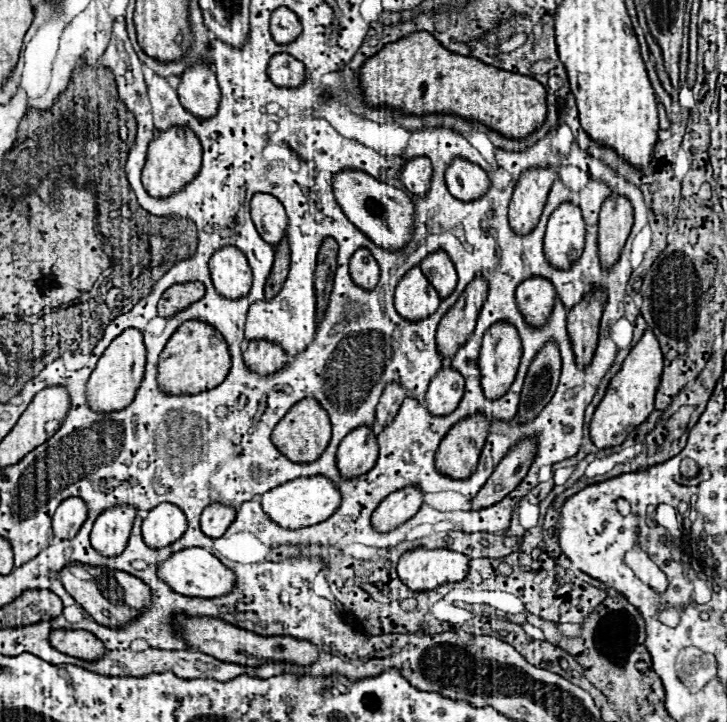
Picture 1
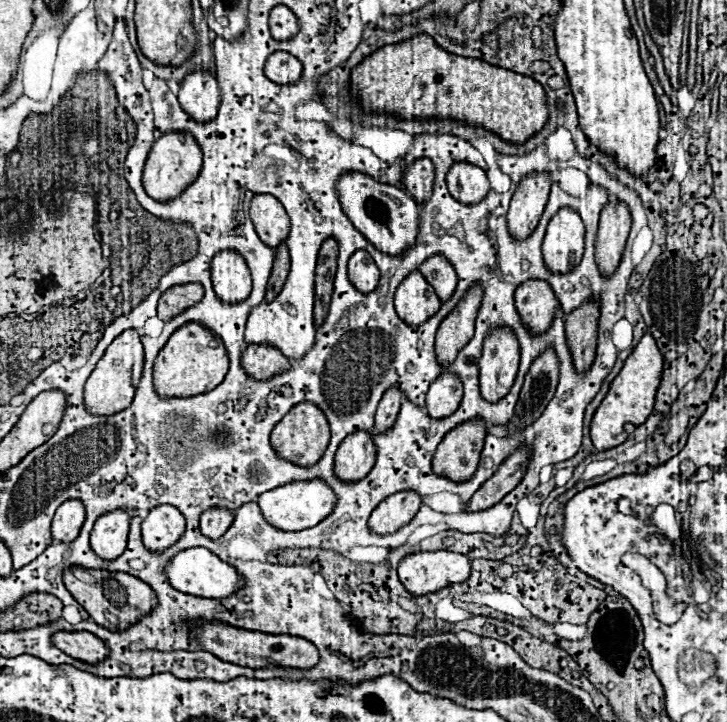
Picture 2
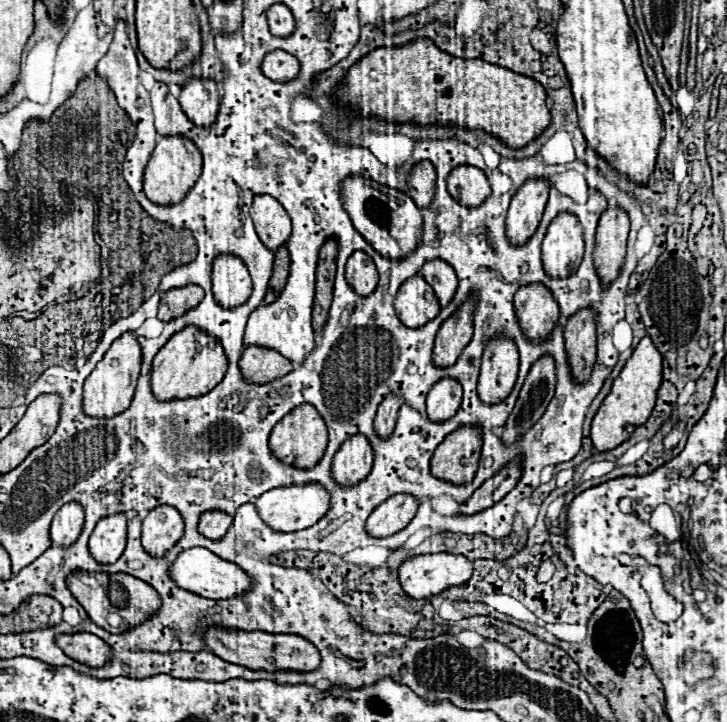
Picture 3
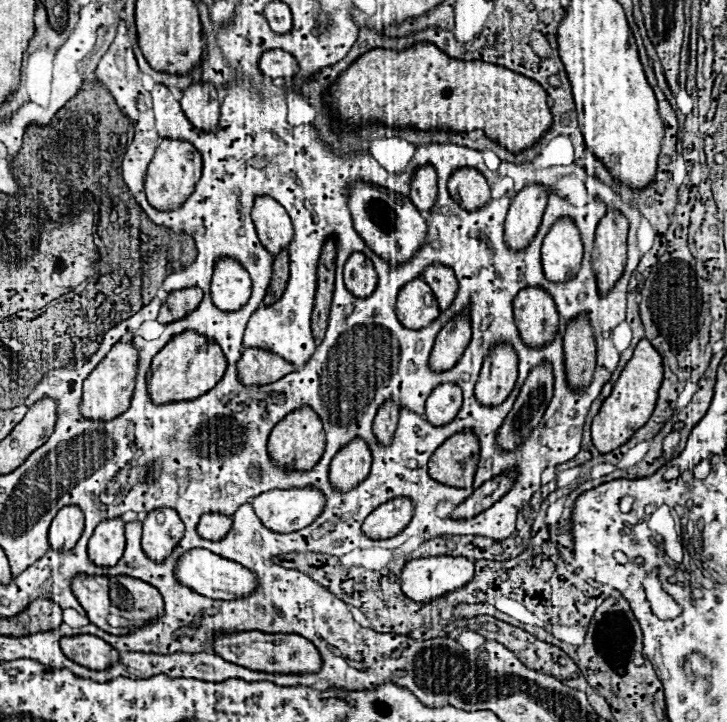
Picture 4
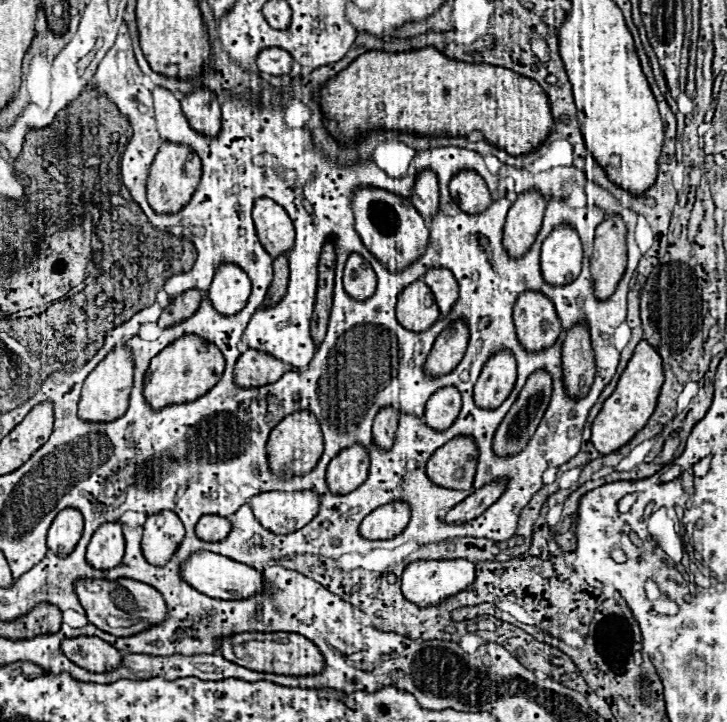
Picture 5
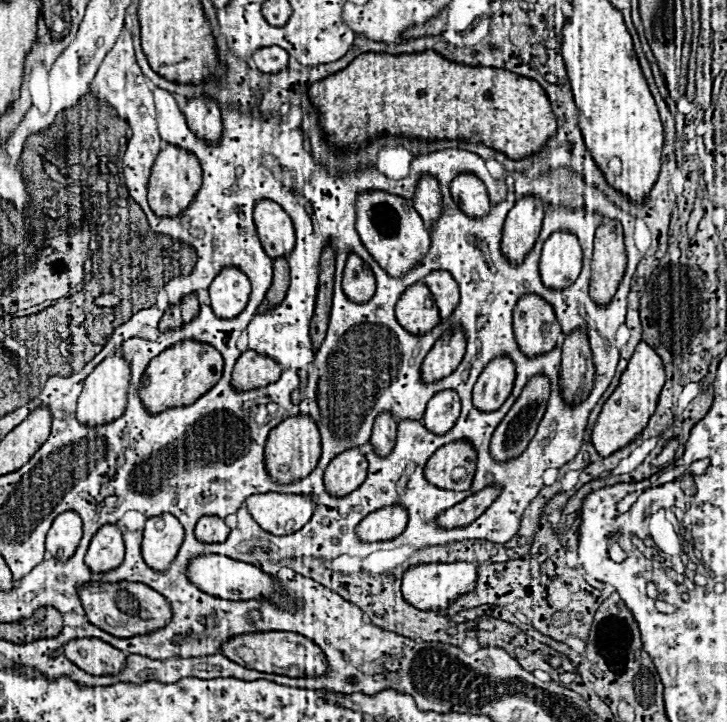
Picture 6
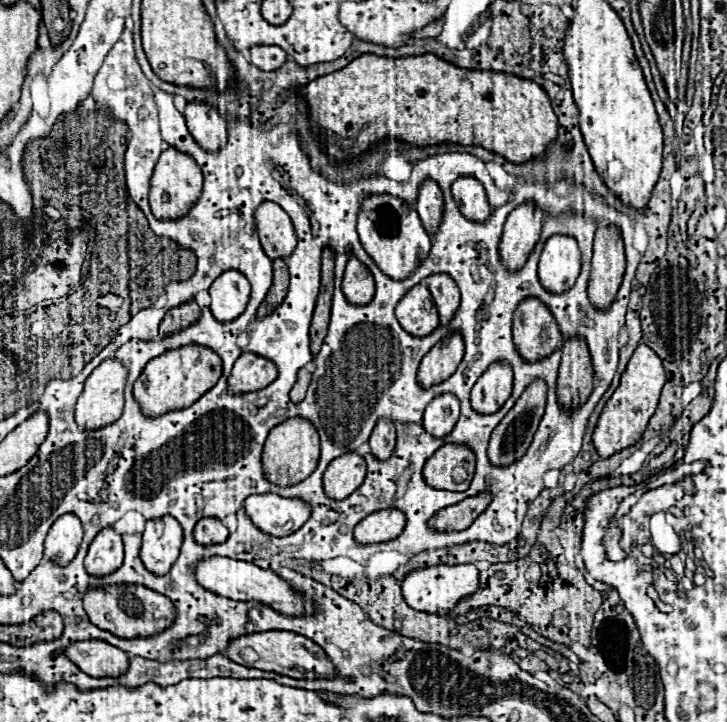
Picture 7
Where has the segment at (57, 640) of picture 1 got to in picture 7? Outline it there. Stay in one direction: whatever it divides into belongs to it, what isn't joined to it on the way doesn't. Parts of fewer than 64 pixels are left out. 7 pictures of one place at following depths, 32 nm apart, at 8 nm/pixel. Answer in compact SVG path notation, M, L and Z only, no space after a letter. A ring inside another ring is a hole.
M102 640L72 642L66 656L90 676L120 676L128 670L128 654Z

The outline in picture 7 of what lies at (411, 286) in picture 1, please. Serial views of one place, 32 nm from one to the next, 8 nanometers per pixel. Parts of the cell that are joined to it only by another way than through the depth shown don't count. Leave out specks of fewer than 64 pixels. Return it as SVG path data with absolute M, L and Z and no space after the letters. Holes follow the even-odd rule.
M422 284L412 286L396 306L396 318L400 326L412 336L428 336L440 326L438 310L432 302L430 290Z

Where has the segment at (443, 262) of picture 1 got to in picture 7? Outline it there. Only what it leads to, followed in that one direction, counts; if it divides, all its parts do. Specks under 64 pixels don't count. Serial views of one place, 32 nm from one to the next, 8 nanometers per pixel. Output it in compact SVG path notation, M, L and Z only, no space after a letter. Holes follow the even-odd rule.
M444 272L432 274L432 276L424 278L422 282L432 292L434 304L436 304L438 314L440 314L440 322L442 324L450 322L450 318L454 316L456 308L460 306L460 292L458 292L456 282L448 274L444 274Z

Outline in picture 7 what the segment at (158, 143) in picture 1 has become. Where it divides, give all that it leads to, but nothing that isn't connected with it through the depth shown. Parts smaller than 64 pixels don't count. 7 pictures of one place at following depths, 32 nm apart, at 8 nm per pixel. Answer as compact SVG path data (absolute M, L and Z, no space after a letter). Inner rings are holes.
M166 148L156 162L150 180L148 198L150 198L152 214L160 220L174 220L184 216L184 212L188 212L188 208L192 208L192 204L196 202L196 196L200 196L200 188L202 188L202 172L196 160L176 148Z

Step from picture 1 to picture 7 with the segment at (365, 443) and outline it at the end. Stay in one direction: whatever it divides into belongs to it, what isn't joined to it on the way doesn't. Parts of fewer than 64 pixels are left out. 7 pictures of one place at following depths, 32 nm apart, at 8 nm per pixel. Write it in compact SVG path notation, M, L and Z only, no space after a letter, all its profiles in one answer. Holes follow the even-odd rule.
M346 452L328 464L324 472L324 492L328 492L328 496L336 496L336 500L342 500L364 482L364 476L364 458L358 452Z

